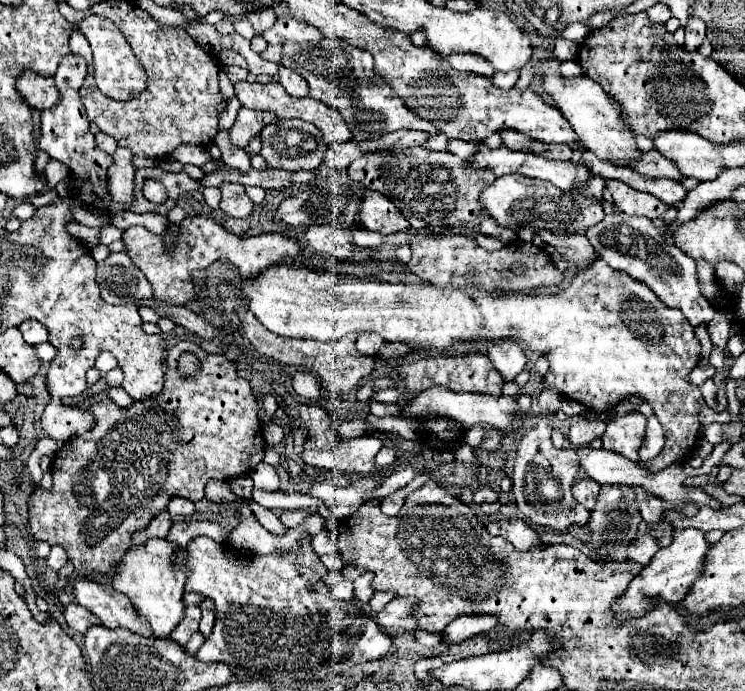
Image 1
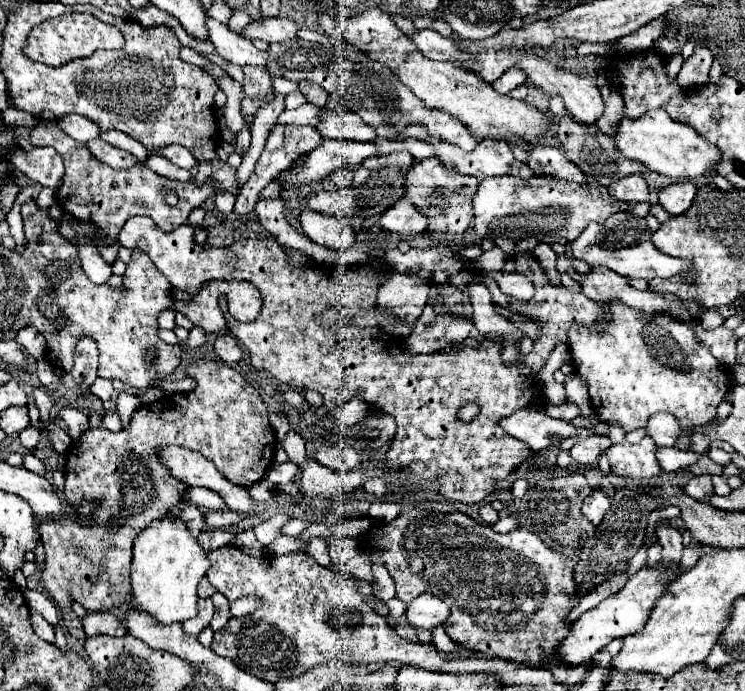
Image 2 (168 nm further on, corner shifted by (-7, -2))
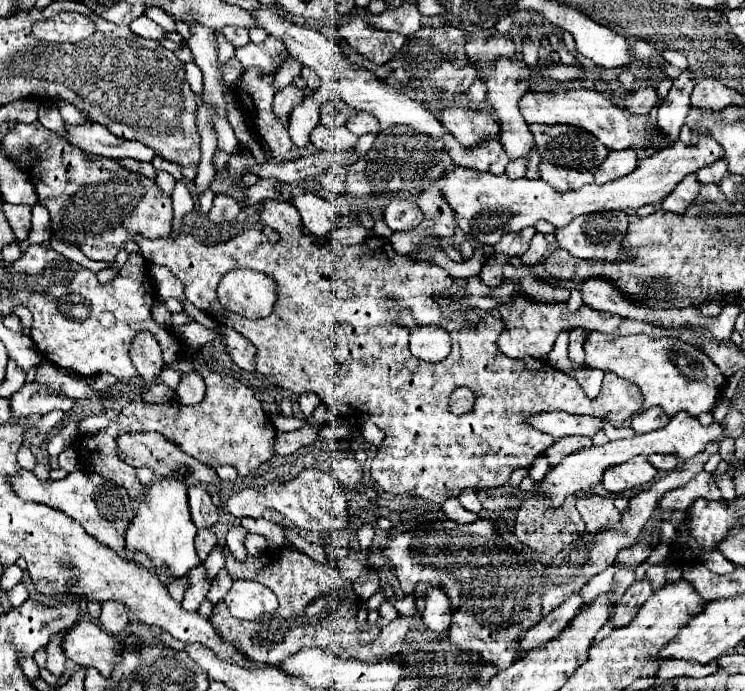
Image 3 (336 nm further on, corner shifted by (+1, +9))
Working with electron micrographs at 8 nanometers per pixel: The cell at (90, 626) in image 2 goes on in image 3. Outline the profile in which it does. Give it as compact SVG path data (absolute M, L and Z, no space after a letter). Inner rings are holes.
M102 602L98 622L108 634L122 634L128 628L128 620L130 620L130 616L126 614L124 604L120 604L120 602Z

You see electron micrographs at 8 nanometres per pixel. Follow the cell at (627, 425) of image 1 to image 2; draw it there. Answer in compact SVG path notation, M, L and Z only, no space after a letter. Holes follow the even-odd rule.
M644 437L640 443L620 443L606 449L610 471L616 477L626 479L624 485L630 489L642 489L650 485L650 479L660 475L660 465L656 461L656 443Z

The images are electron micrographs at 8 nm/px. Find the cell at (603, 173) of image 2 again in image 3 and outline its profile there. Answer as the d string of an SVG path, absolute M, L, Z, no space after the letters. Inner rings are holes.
M530 124L530 130L534 134L540 158L550 160L552 164L576 168L576 170L582 170L582 172L596 172L596 168L610 154L610 150L604 148L604 144L600 144L600 140L596 140L596 136L592 136L590 132L584 132L584 128L576 128L576 126L570 126L570 124L552 124L552 126Z

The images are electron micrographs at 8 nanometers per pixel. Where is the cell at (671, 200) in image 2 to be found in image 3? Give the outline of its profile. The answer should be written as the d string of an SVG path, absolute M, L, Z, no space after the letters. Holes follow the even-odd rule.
M688 174L684 180L678 182L678 186L660 202L662 210L666 212L686 212L686 208L694 202L698 194L698 180L694 174Z

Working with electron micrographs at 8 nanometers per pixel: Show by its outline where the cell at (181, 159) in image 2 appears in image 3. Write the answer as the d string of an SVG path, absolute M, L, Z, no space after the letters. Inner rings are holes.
M66 124L68 134L64 138L68 138L72 144L76 144L78 148L98 154L98 156L106 156L106 158L134 158L134 160L142 160L142 162L152 162L158 154L154 148L144 146L136 140L124 140L124 138L116 138L112 134L108 134L108 130L100 124L86 124L86 126L70 126Z

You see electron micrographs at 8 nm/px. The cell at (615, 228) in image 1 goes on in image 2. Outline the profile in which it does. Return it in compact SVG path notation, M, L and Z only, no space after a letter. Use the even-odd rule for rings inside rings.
M616 213L612 217L608 217L604 223L590 223L578 239L574 239L570 243L572 247L572 257L586 261L592 267L604 265L628 279L654 279L654 277L674 277L680 271L686 271L690 265L690 261L686 259L674 259L668 255L662 255L652 243L650 243L650 235L652 231L642 227L642 217L636 217L634 213Z

